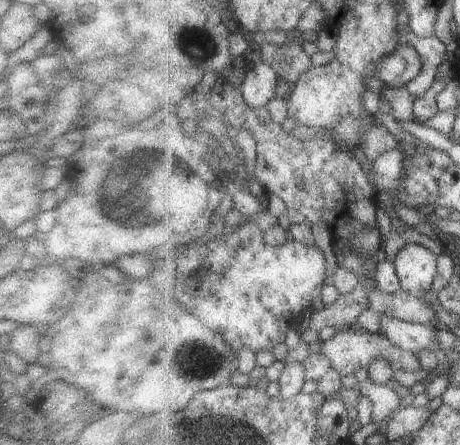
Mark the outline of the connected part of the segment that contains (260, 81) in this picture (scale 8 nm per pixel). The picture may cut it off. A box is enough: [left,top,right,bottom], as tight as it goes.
[241,62,280,107]

